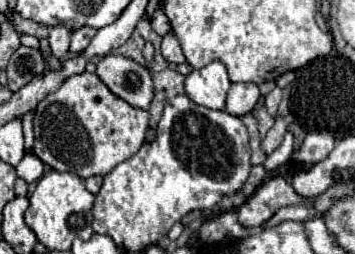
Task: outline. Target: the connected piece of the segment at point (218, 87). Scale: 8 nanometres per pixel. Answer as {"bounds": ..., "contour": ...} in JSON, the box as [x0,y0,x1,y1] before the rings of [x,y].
{"bounds":[185,62,231,110],"contour":[[[211,62],[199,70],[193,70],[185,78],[187,96],[199,106],[211,110],[225,110],[227,92],[231,88],[231,80],[223,62]]]}

